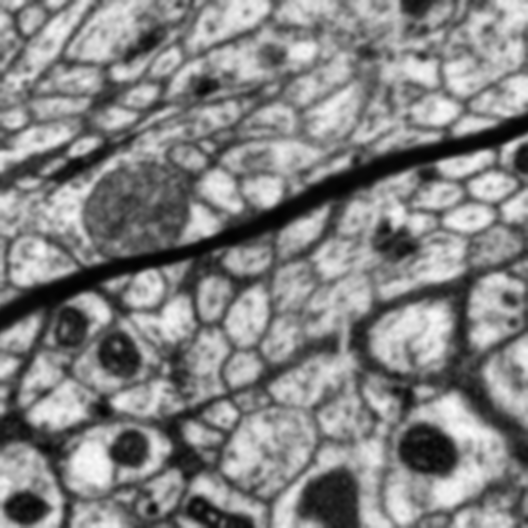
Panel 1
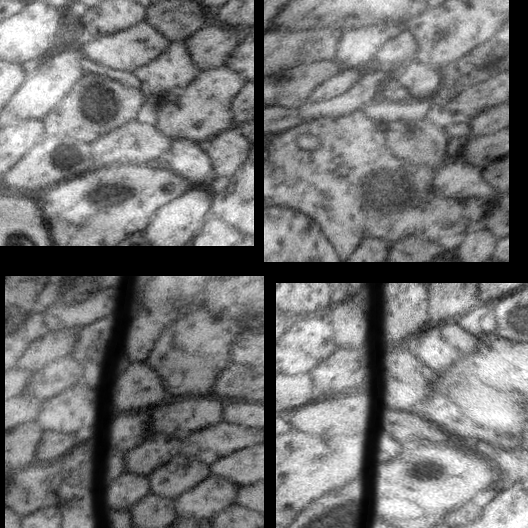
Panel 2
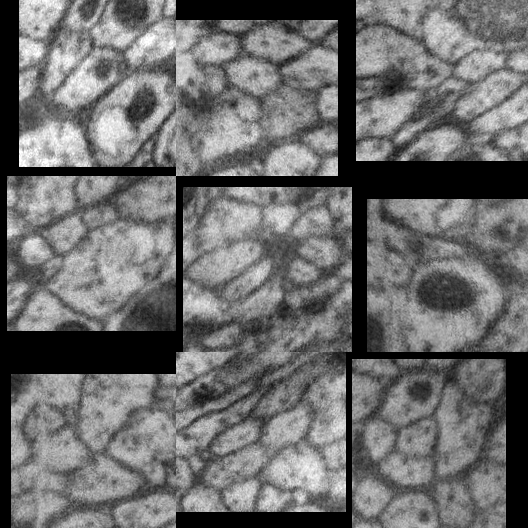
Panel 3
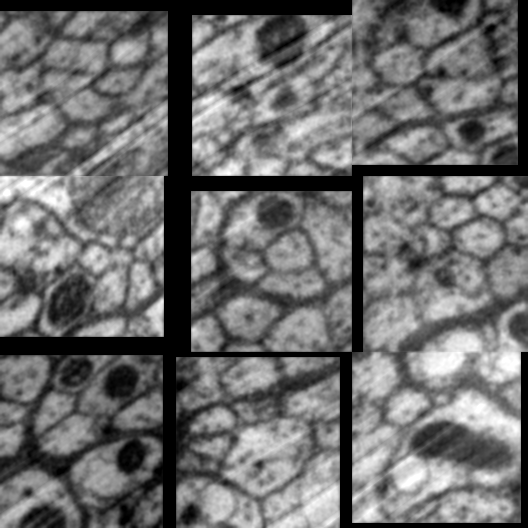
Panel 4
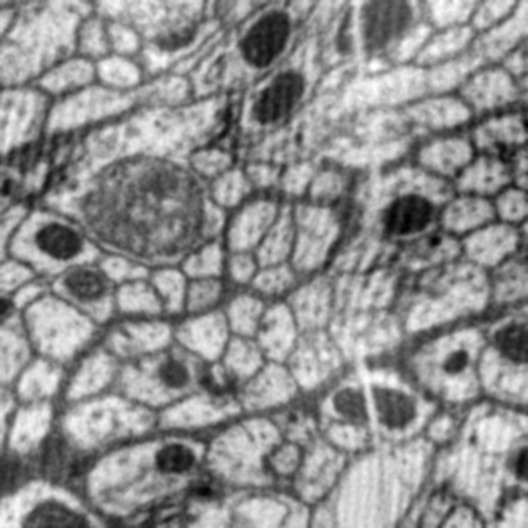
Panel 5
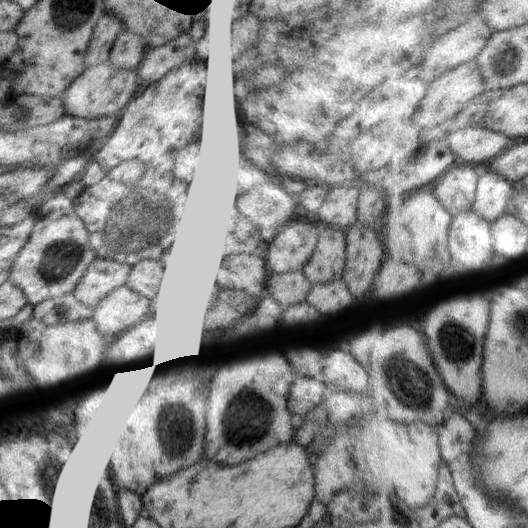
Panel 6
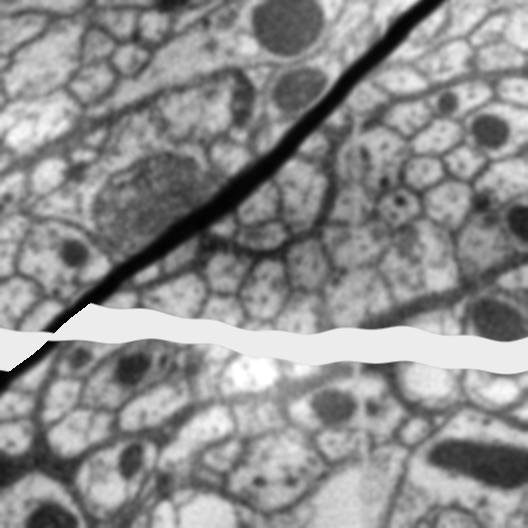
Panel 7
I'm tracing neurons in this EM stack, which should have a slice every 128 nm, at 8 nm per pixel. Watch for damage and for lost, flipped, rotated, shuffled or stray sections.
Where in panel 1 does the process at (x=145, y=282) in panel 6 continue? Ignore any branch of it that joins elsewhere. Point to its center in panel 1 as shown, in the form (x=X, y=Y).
(x=150, y=286)

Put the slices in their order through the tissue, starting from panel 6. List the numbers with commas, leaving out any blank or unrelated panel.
6, 5, 7, 4, 1, 3, 2

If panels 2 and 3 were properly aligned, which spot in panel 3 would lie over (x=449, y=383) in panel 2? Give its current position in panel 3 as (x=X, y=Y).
(x=477, y=204)

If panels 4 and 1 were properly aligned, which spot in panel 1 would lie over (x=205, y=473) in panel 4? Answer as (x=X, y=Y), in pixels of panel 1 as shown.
(x=218, y=466)

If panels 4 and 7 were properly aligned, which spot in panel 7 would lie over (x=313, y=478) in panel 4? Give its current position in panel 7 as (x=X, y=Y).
(x=328, y=496)

